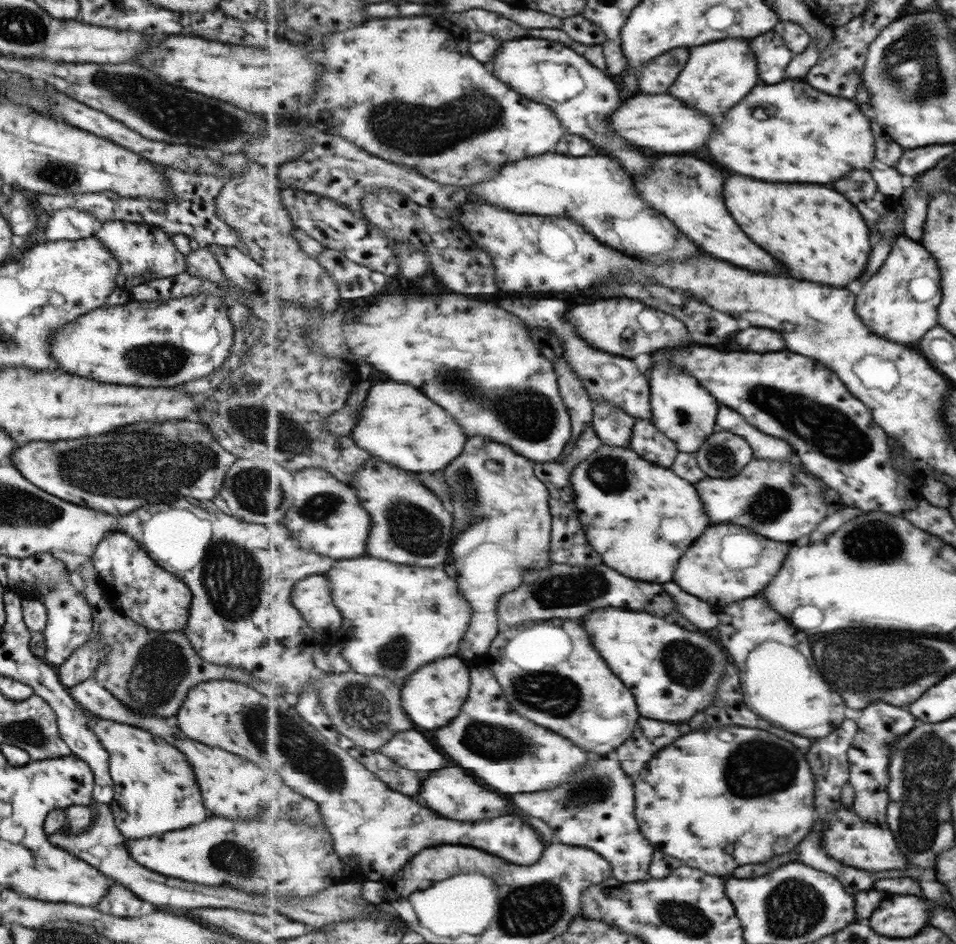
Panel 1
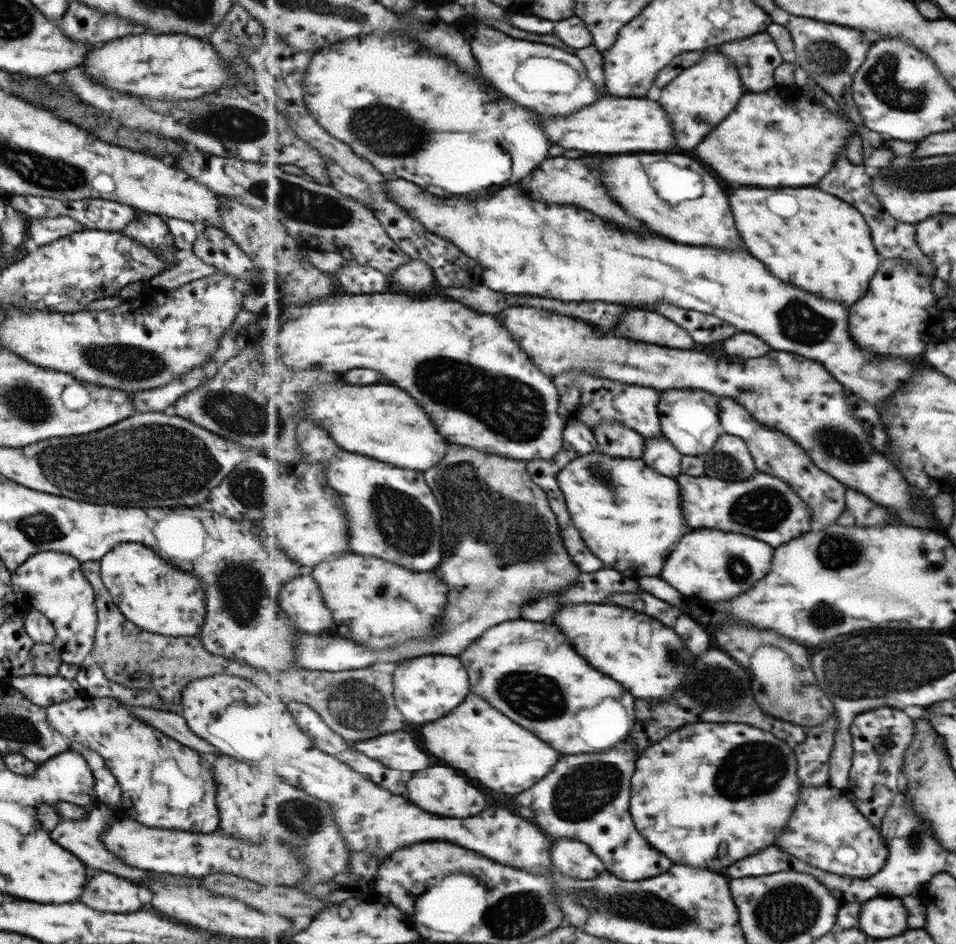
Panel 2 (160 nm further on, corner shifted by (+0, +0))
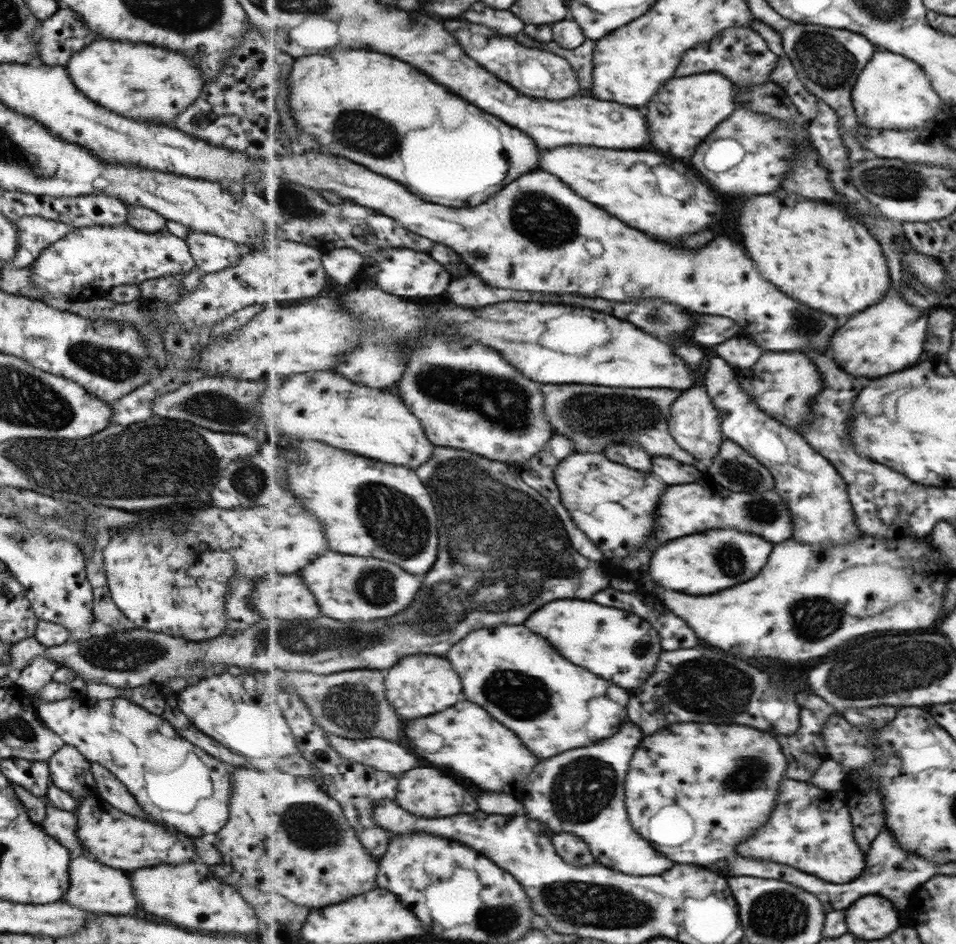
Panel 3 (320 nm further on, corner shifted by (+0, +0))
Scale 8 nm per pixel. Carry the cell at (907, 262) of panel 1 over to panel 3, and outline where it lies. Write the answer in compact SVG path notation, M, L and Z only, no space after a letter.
M892 285L879 306L857 314L855 318L851 318L851 322L837 330L839 338L831 338L830 350L833 350L833 358L841 369L857 378L879 378L908 369L925 358L924 344L927 342L930 312L931 309L925 311L911 306Z

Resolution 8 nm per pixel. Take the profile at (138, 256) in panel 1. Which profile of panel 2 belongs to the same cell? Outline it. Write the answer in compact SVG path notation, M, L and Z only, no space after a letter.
M139 213L135 218L131 219L121 230L121 234L140 242L144 247L153 249L156 255L163 257L166 260L166 268L163 271L174 267L180 254L175 252L174 245L172 244L172 238L169 234L167 225L164 223L164 219L158 215L150 215L149 213Z

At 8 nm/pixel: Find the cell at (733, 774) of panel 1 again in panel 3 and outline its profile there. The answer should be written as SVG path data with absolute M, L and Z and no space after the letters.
M685 722L685 724L671 724L651 736L647 736L639 750L634 754L635 758L631 760L629 774L631 778L626 780L626 805L629 813L630 821L635 830L651 842L651 846L655 846L659 852L667 854L667 858L675 860L675 862L683 862L683 864L699 864L699 866L707 866L707 864L715 864L721 862L725 858L729 858L731 854L735 854L735 848L745 842L741 838L749 838L751 834L755 834L755 830L759 830L767 821L770 821L771 813L774 811L778 801L778 794L782 782L787 780L786 772L790 762L788 761L785 751L782 749L781 743L775 735L769 731L762 731L751 726L733 726L733 724L725 724L725 726L711 726L711 724L697 724L697 722Z

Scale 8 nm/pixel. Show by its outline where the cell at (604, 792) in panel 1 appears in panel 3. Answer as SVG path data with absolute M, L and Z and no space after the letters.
M629 720L613 738L586 746L585 750L568 750L541 766L537 764L519 792L523 792L520 800L526 812L534 819L555 832L571 832L581 836L589 846L593 844L597 863L615 866L615 870L623 870L625 874L649 877L667 872L669 858L641 838L627 810L625 783L631 758L643 736L643 730Z

